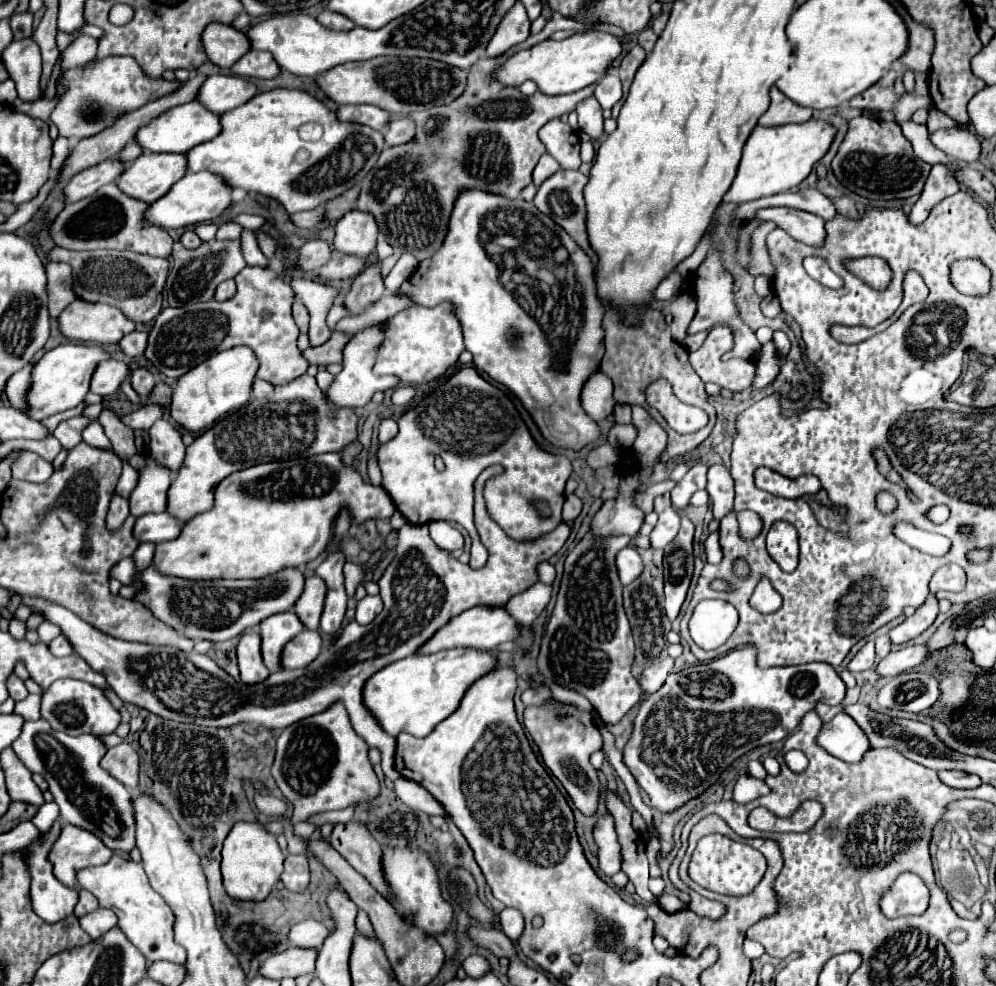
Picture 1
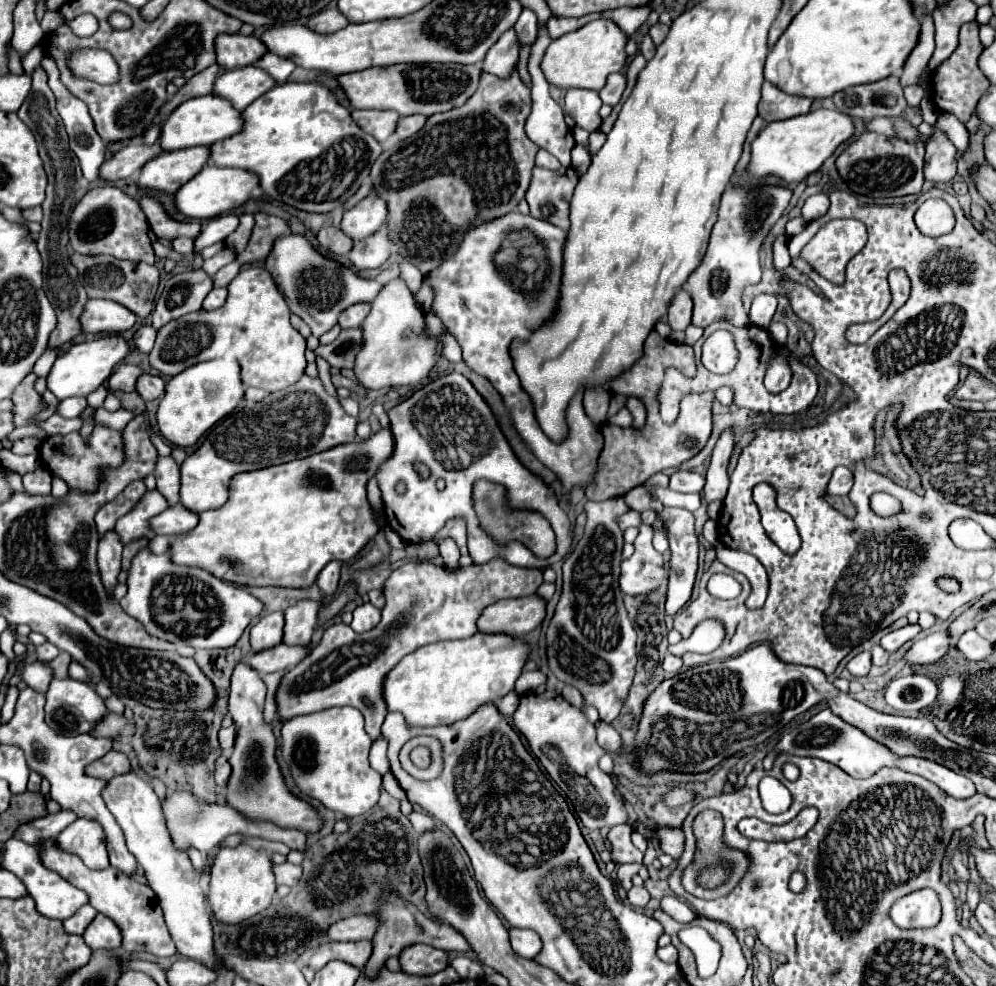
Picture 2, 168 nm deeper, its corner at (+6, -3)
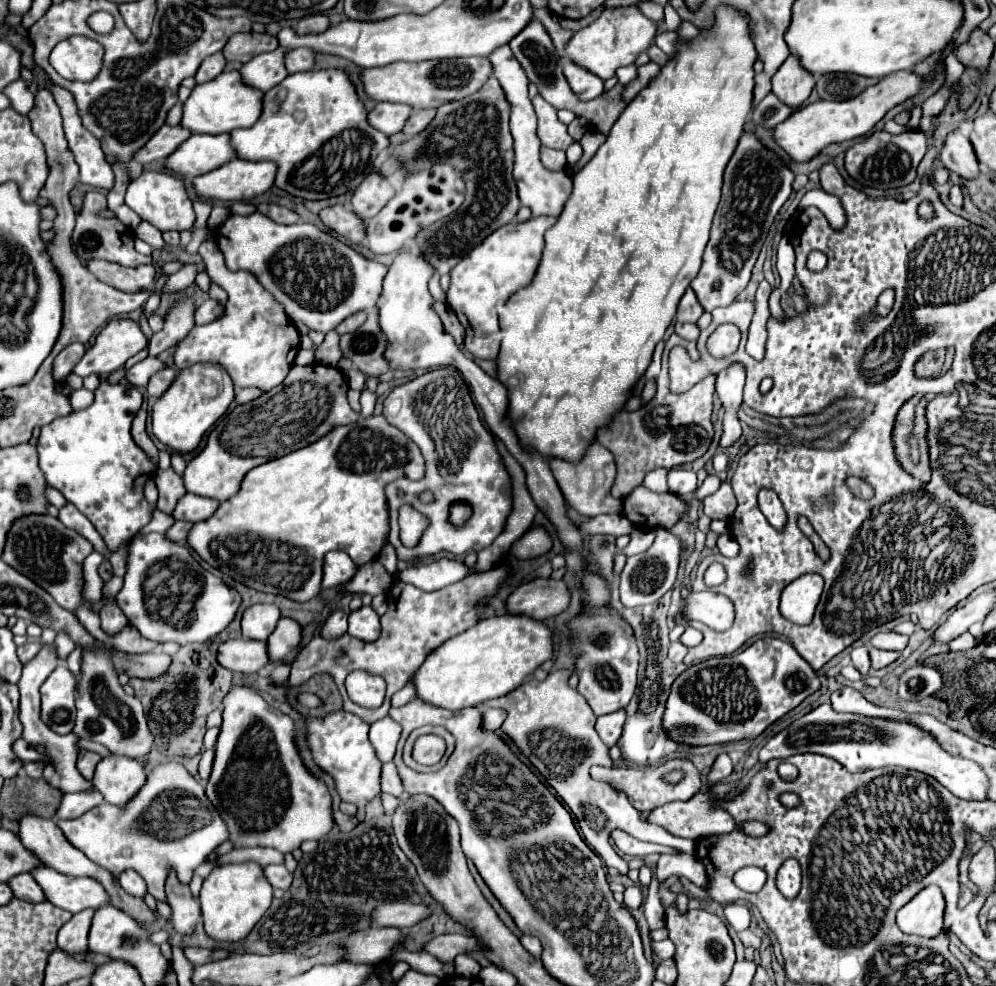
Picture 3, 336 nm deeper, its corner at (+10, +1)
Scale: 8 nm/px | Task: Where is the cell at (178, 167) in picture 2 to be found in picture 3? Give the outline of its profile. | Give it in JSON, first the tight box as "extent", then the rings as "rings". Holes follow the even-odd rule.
{"extent":[165,135,235,177],"rings":[[[191,135],[165,159],[165,167],[181,177],[197,177],[233,157],[235,151],[229,143],[229,135]]]}

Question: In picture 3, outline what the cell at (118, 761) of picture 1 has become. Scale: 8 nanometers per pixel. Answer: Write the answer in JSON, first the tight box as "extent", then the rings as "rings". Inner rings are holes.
{"extent":[77,751,103,779],"rings":[[[81,751],[79,753],[79,761],[77,761],[77,769],[79,769],[79,773],[85,777],[85,779],[93,779],[93,773],[95,773],[95,767],[97,767],[97,763],[101,761],[103,757],[101,755],[97,755],[97,753],[91,753],[91,751]]]}

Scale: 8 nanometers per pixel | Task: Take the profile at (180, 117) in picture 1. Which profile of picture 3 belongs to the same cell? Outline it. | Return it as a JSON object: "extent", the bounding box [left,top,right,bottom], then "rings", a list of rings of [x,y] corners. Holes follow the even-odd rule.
{"extent":[181,71,263,135],"rings":[[[223,71],[213,81],[205,85],[197,85],[191,91],[189,99],[183,103],[181,127],[189,129],[191,133],[221,135],[221,133],[229,133],[231,129],[237,129],[237,127],[223,127],[223,125],[253,125],[261,115],[261,97],[263,97],[261,91],[241,83],[237,71]]]}

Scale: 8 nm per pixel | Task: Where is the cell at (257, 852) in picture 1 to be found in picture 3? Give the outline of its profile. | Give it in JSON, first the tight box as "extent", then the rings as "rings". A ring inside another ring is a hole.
{"extent":[199,861,273,941],"rings":[[[245,861],[245,863],[225,863],[215,867],[203,881],[203,889],[199,893],[201,913],[205,931],[209,937],[217,941],[239,941],[243,939],[253,925],[263,917],[273,899],[273,887],[269,885],[263,867]]]}

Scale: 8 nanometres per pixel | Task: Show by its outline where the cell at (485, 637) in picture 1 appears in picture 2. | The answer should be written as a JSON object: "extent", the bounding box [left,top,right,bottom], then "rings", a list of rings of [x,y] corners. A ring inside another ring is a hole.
{"extent":[477,595,547,637],"rings":[[[539,595],[503,599],[489,605],[479,617],[477,625],[483,633],[507,633],[513,637],[523,637],[543,623],[545,607],[547,601]]]}

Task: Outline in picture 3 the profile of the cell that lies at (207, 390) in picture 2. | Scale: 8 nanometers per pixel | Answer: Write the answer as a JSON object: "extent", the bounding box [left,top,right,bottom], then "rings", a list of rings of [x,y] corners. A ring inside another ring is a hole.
{"extent":[153,363,233,453],"rings":[[[195,363],[181,369],[173,385],[153,405],[153,435],[179,453],[193,451],[201,443],[205,431],[229,409],[233,399],[233,381],[219,363]]]}

